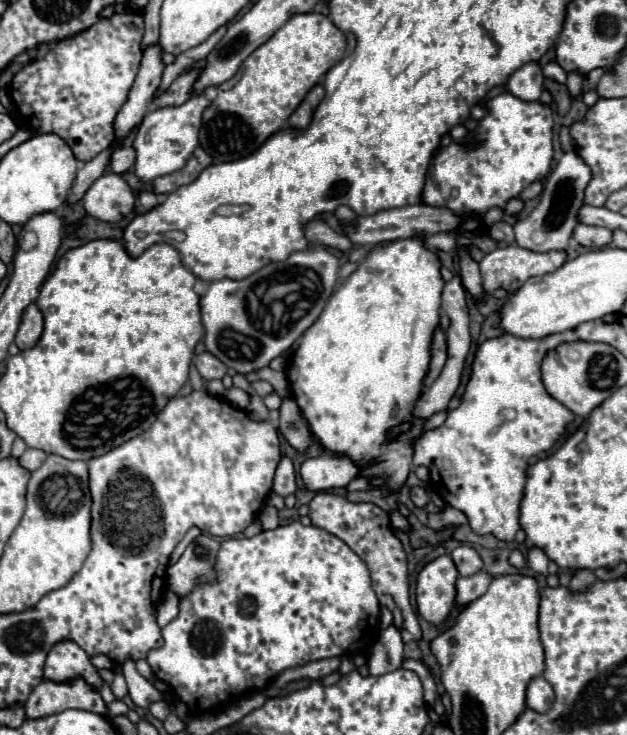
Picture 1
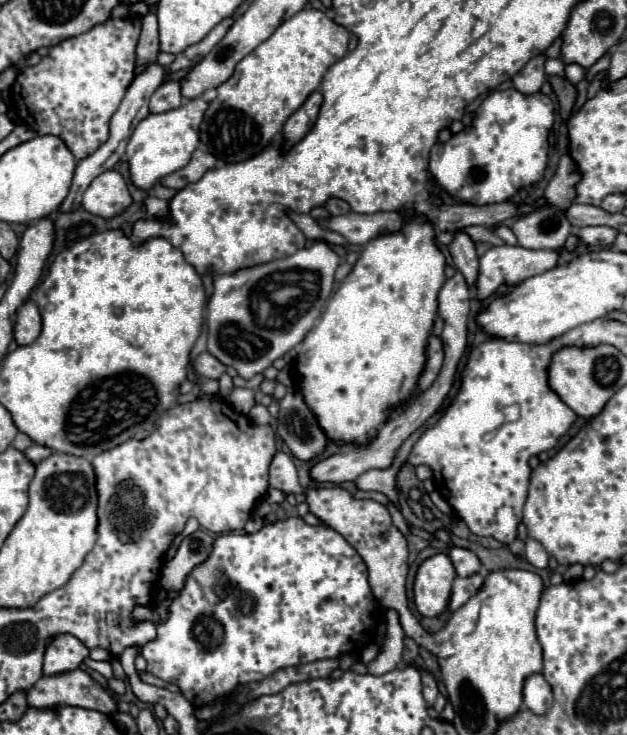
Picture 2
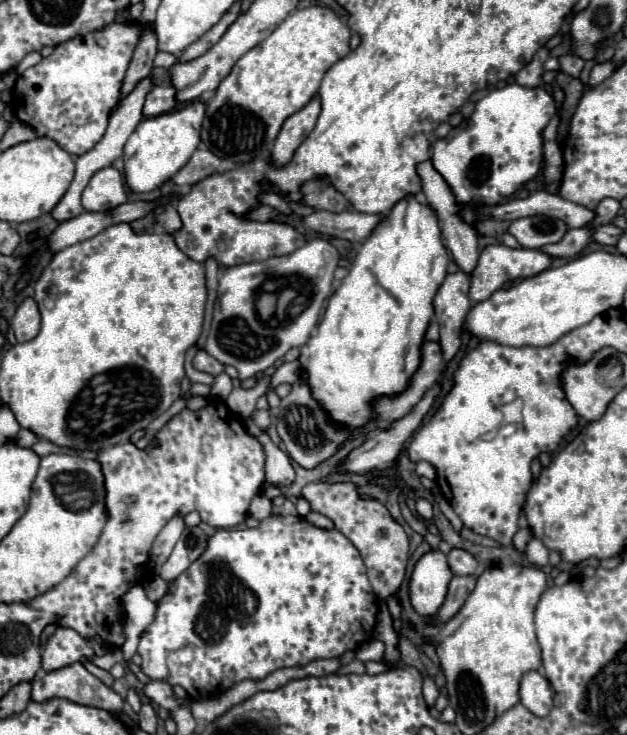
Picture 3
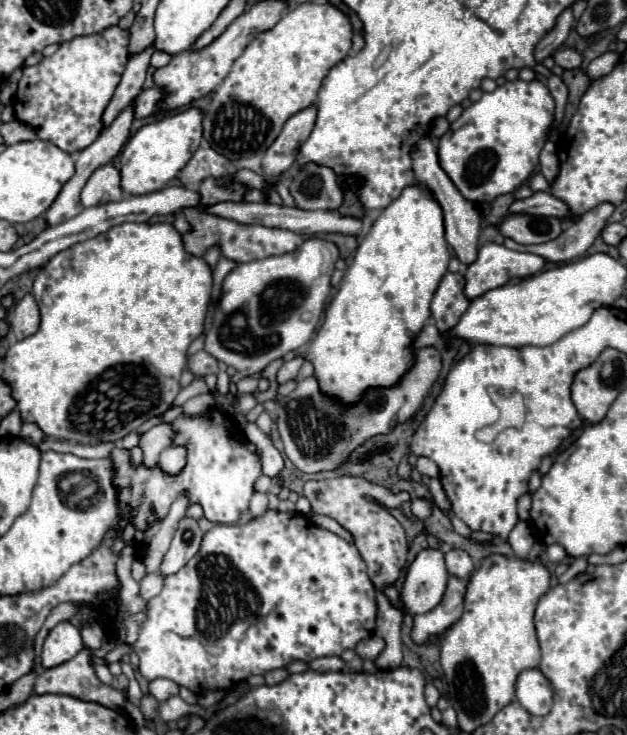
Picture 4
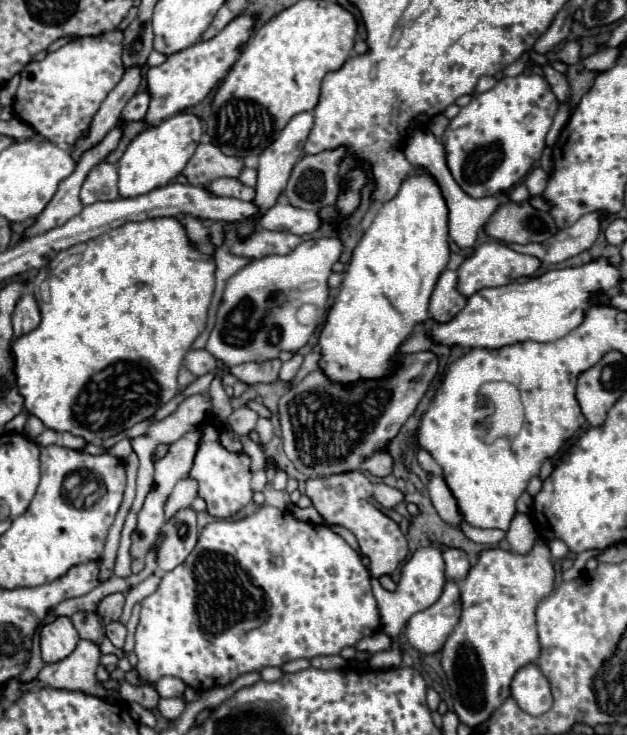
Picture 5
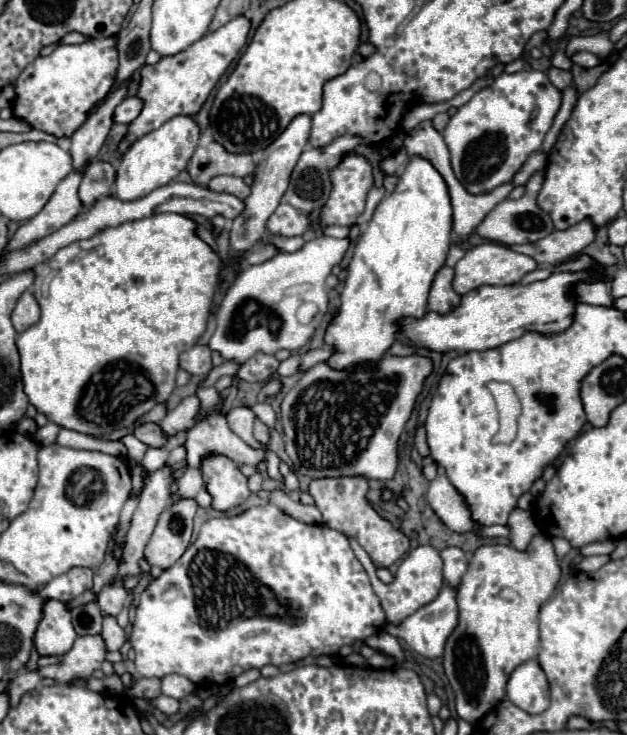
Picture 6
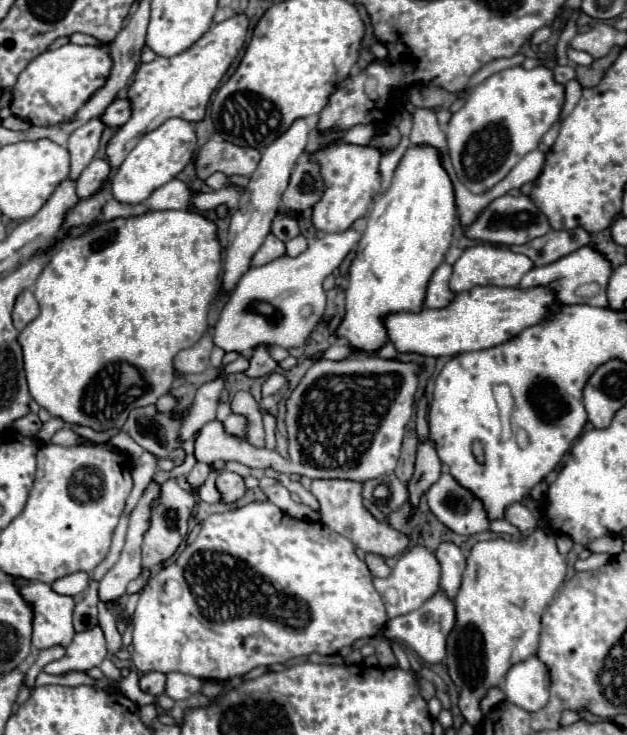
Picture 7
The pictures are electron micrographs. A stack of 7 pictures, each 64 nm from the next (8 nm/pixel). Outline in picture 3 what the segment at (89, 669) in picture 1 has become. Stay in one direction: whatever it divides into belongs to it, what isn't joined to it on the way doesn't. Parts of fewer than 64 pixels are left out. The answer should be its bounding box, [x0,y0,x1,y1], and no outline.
[42,628,94,672]

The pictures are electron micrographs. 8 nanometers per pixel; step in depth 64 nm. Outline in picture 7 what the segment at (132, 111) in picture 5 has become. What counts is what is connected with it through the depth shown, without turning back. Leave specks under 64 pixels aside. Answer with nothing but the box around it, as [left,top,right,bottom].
[102,98,132,128]

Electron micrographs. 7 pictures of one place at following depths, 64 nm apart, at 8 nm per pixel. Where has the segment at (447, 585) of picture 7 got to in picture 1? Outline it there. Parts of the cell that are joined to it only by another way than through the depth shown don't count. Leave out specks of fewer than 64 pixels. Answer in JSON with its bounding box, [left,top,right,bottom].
[452,546,484,576]

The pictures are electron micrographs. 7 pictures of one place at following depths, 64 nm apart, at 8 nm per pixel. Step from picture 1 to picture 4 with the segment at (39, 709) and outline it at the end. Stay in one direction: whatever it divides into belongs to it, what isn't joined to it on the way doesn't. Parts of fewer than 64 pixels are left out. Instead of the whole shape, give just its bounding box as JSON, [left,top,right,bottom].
[34,650,124,710]

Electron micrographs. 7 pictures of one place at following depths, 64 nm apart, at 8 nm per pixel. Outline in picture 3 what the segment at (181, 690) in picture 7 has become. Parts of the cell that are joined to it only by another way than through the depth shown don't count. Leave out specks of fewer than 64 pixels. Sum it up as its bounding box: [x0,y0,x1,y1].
[142,680,172,710]

